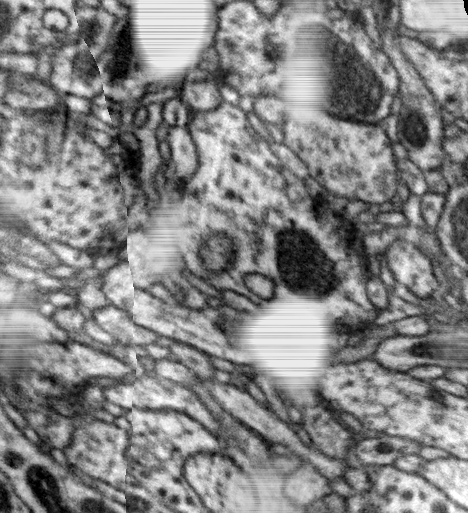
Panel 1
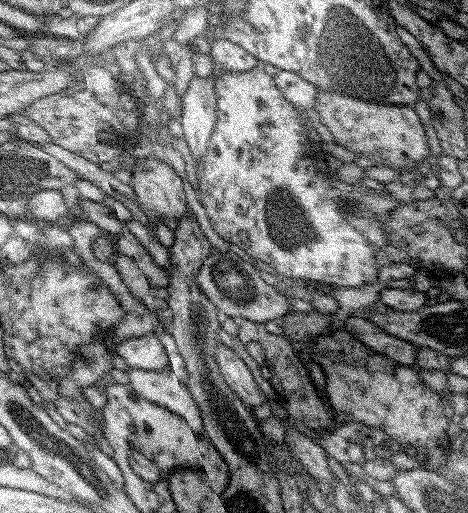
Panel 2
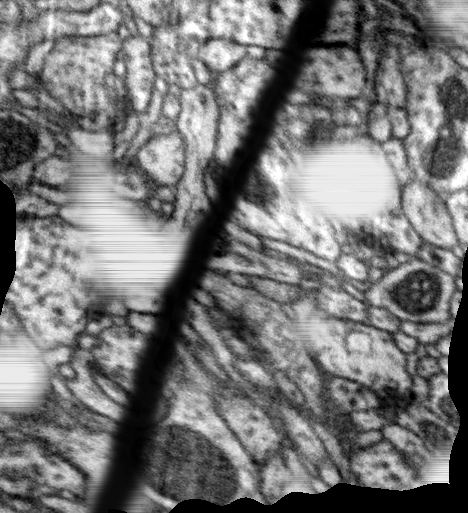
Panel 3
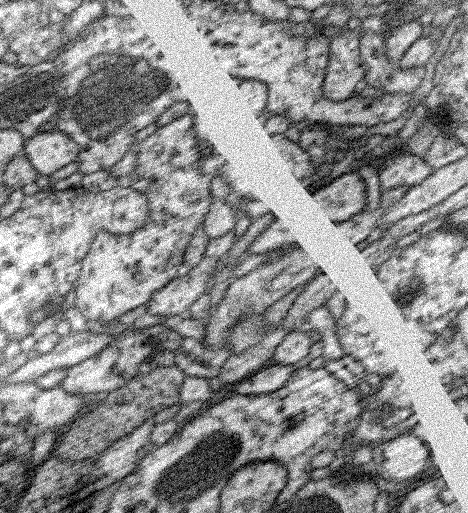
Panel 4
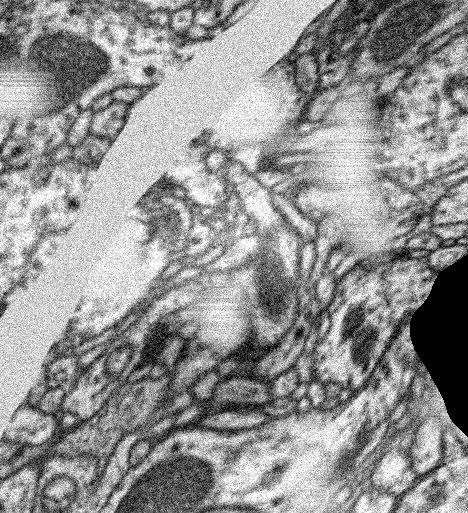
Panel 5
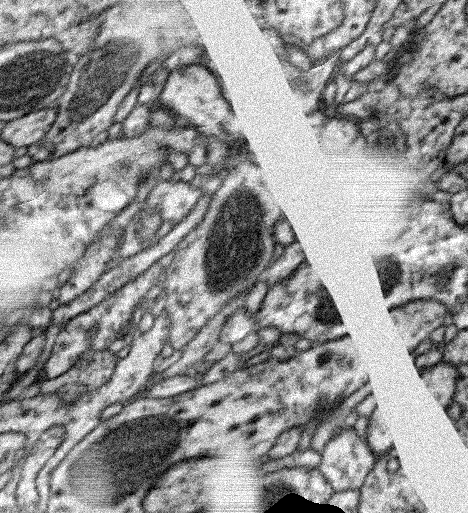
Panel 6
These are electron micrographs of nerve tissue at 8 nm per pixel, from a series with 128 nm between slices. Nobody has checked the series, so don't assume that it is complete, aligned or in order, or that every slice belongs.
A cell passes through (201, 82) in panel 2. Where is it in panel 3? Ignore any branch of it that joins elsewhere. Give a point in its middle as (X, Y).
(190, 468)

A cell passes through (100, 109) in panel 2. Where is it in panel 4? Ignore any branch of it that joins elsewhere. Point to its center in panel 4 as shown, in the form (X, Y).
(381, 74)

